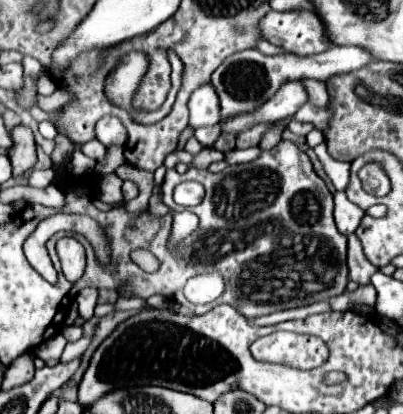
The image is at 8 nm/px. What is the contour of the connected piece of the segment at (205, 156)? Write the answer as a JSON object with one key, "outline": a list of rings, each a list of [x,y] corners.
{"outline":[[[208,147],[206,149],[202,149],[196,157],[194,157],[194,167],[198,167],[198,169],[208,169],[208,165],[210,163],[214,163],[214,161],[220,161],[220,159],[224,159],[224,155],[220,153],[220,151],[210,151]]]}

